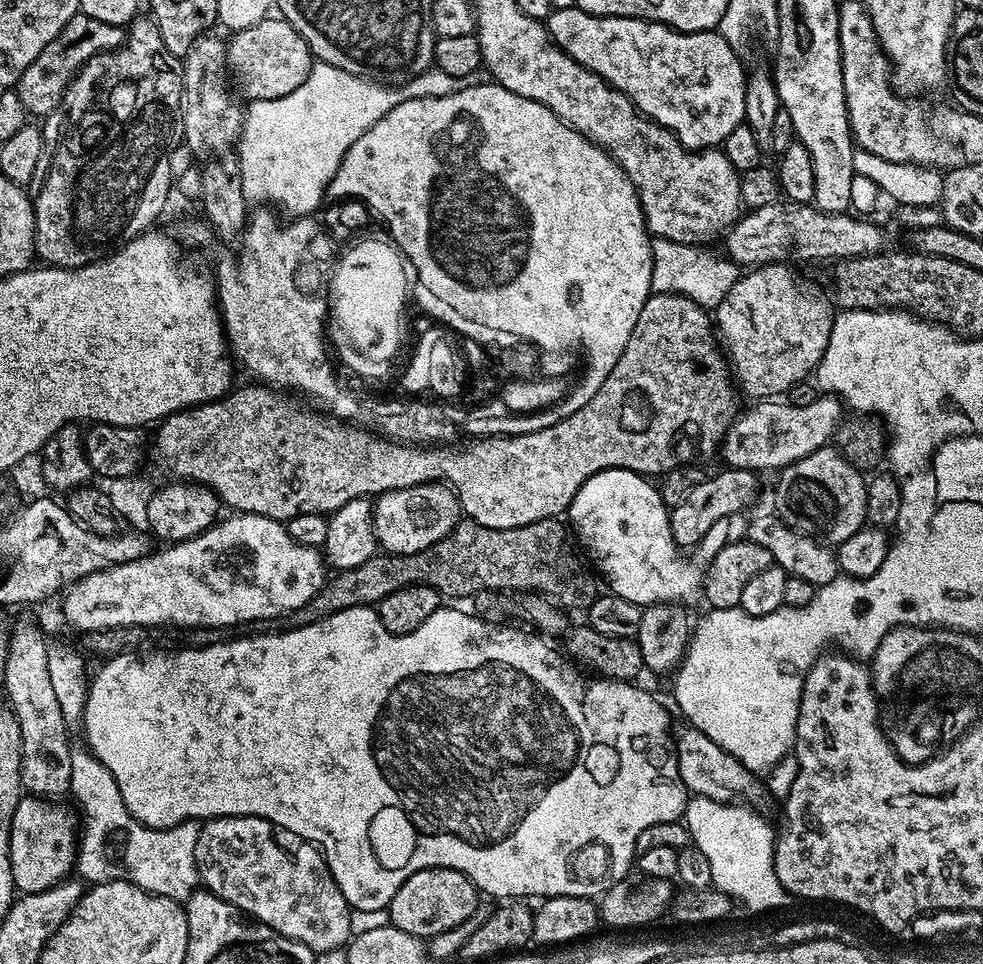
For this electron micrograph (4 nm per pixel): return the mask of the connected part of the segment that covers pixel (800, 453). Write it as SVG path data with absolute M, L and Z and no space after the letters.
M820 394L809 405L791 402L756 402L749 412L741 411L724 435L719 455L724 455L724 464L729 468L748 468L757 474L765 474L771 468L783 470L794 462L814 454L835 437L840 424L842 404L831 394Z

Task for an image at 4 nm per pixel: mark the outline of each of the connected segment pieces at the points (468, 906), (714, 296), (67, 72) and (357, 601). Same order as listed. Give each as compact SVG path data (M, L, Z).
M427 868L402 882L387 906L388 919L392 927L406 930L406 934L431 938L470 918L478 907L476 896L478 889L466 874L453 868Z
M659 238L652 241L652 292L677 292L680 296L694 301L705 310L715 309L716 305L722 302L722 298L726 298L726 294L734 286L734 282L739 280L742 272L737 265L723 255L715 256L709 249L704 246L695 244L679 244L678 242L670 242L669 240L661 240Z
M78 14L66 22L62 34L26 66L22 78L16 84L14 91L18 98L22 98L22 106L28 112L29 117L47 118L49 114L60 105L60 99L66 94L66 90L72 85L73 78L80 73L80 68L90 58L94 58L100 52L114 50L123 44L126 35L124 28L110 26L110 22L98 22L98 18Z
M560 518L530 522L510 530L494 530L481 524L461 522L453 532L446 534L446 538L434 542L434 546L426 546L426 550L418 550L418 554L377 554L362 562L362 566L336 572L333 580L332 577L325 579L318 594L314 594L306 606L269 620L251 620L246 632L250 636L267 636L270 632L298 630L347 608L379 605L380 600L394 594L394 590L415 584L430 586L444 598L475 598L482 592L517 588L517 593L542 596L565 610L587 610L598 595L598 580L593 569L589 565L588 569L576 557L568 536L570 538L569 529Z

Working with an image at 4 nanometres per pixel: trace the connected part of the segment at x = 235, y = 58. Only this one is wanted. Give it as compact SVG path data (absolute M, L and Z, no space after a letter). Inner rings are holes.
M265 18L249 29L237 31L231 37L233 40L229 39L226 44L227 71L234 84L236 79L235 87L240 87L249 101L282 98L298 90L298 86L306 82L314 63L302 34L298 34L298 30L294 30L294 26L287 24L283 18L272 19Z

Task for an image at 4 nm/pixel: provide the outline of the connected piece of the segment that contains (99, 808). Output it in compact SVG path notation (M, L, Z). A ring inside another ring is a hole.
M80 752L70 756L70 796L84 811L74 865L75 871L80 871L81 881L93 885L125 880L147 892L181 902L187 902L197 891L200 884L194 858L200 833L197 821L181 820L173 828L151 828L138 822L126 810L114 774L91 752L86 756L80 756Z

